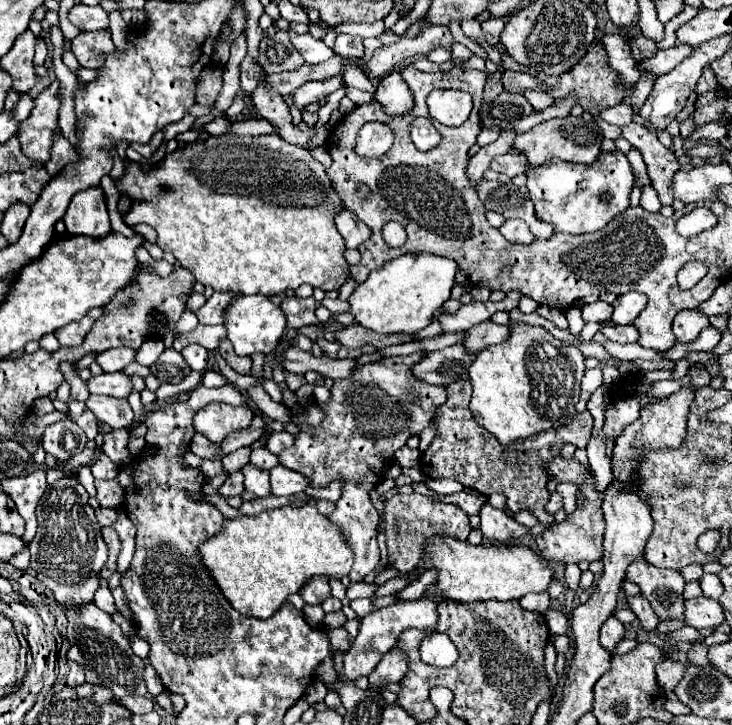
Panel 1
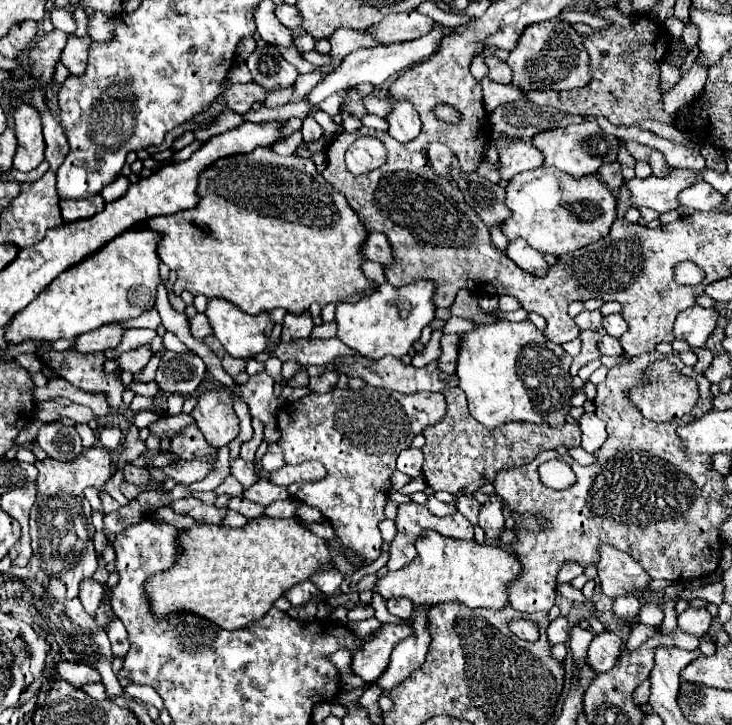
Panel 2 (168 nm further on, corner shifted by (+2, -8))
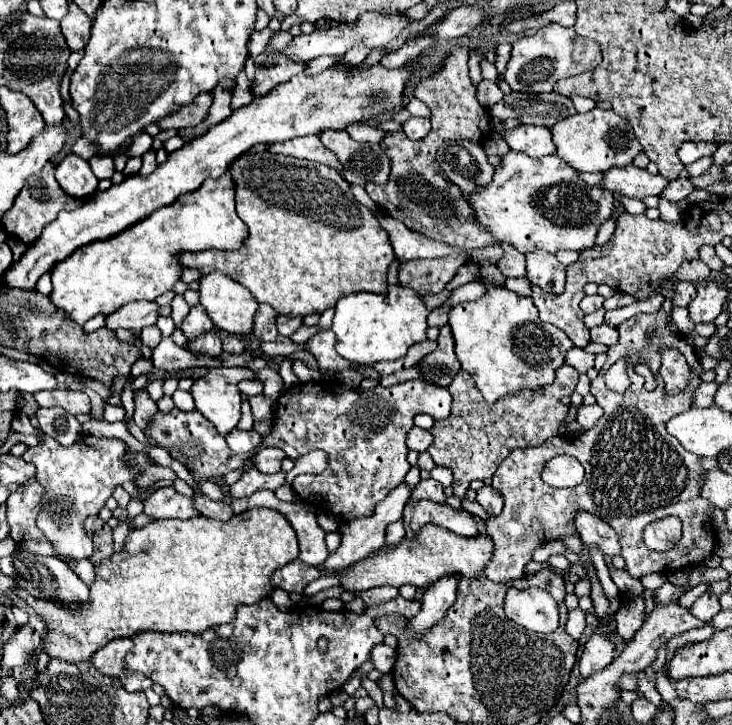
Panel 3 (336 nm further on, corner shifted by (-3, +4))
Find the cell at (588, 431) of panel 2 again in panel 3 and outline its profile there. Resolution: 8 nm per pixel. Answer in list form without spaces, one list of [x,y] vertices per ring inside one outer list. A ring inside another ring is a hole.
[[[592,404],[592,406],[582,406],[576,414],[576,422],[584,428],[584,430],[590,430],[594,428],[594,424],[598,424],[602,416],[602,408],[598,404]]]

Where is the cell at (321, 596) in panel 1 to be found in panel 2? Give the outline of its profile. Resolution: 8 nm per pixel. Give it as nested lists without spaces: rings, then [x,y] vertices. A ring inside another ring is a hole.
[[[305,580],[305,582],[301,582],[301,584],[295,584],[293,588],[289,588],[287,592],[285,592],[285,598],[293,604],[293,606],[303,606],[303,604],[307,604],[313,596],[317,596],[319,594],[319,588],[311,582],[311,580]]]

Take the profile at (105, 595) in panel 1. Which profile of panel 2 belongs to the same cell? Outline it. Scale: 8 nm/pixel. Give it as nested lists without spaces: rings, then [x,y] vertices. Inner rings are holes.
[[[87,578],[81,582],[81,592],[79,592],[79,600],[83,604],[83,608],[93,616],[93,612],[99,608],[101,602],[101,594],[103,594],[103,586],[99,582],[95,582],[93,578]]]

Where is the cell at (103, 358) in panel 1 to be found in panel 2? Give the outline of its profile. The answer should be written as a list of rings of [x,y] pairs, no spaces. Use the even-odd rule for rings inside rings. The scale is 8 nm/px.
[[[143,344],[143,346],[139,346],[139,348],[133,348],[133,350],[129,350],[129,352],[123,352],[123,354],[119,356],[119,368],[121,368],[121,370],[127,370],[127,372],[131,372],[131,374],[137,374],[137,372],[141,372],[141,370],[147,366],[151,354],[153,354],[153,352],[151,352],[149,344]]]

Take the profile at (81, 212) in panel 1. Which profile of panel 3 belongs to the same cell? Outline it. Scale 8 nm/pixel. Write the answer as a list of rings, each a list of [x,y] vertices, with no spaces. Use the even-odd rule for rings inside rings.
[[[68,154],[56,166],[56,180],[68,196],[78,200],[86,200],[98,190],[98,178],[94,176],[90,164],[76,154]]]

